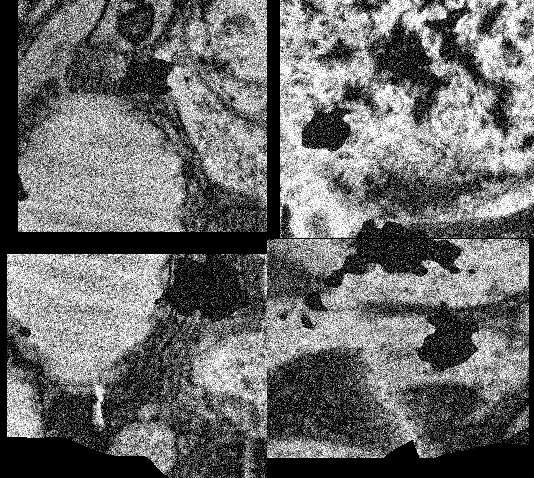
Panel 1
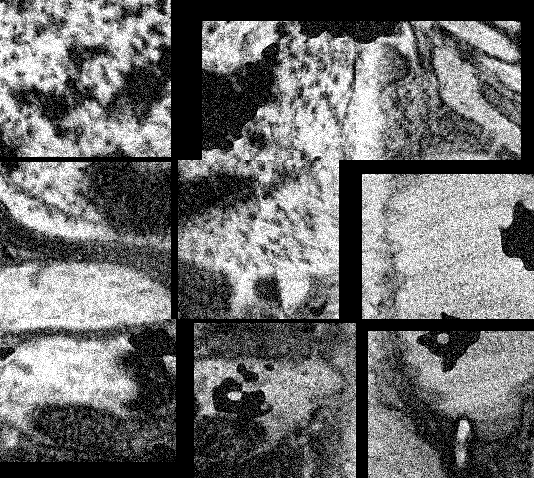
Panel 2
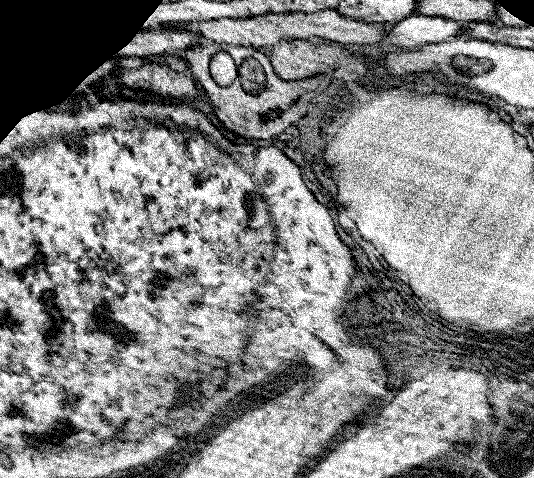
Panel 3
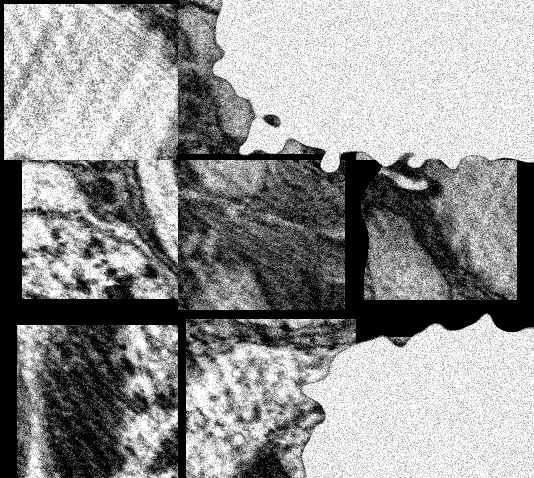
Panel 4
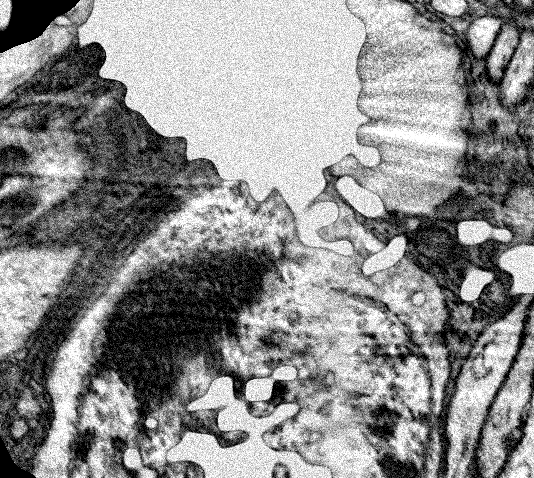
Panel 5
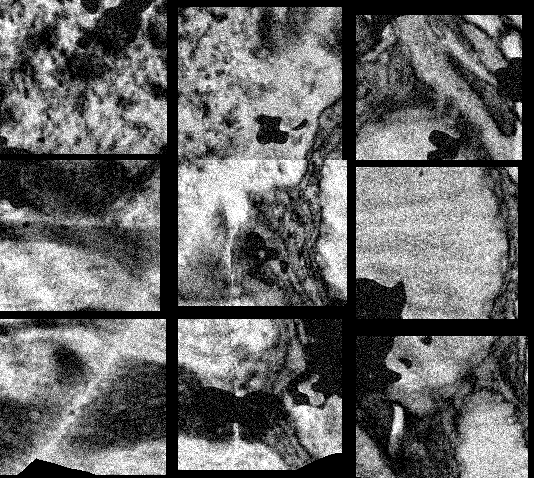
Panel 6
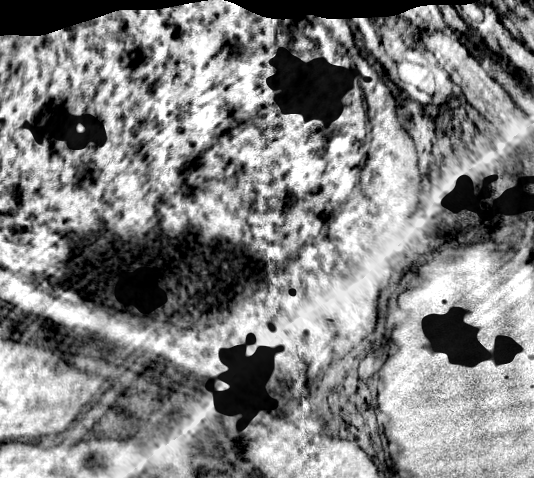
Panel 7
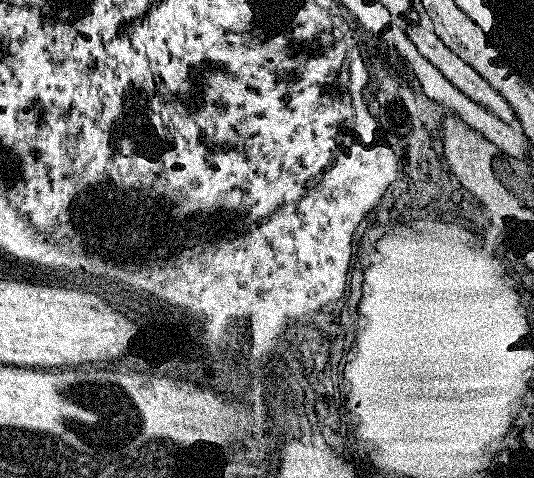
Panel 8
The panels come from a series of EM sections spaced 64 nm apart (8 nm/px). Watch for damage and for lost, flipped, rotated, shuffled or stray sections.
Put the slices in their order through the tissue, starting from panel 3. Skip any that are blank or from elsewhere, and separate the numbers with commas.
3, 1, 6, 2, 8, 4, 5, 7

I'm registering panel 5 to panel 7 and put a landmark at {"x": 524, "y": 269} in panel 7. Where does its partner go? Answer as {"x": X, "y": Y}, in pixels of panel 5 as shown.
{"x": 447, "y": 158}

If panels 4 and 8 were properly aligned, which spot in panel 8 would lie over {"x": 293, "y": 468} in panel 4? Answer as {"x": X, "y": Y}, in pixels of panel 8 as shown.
{"x": 232, "y": 203}

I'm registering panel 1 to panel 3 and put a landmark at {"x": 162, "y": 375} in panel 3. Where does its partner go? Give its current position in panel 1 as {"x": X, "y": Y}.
{"x": 431, "y": 161}

